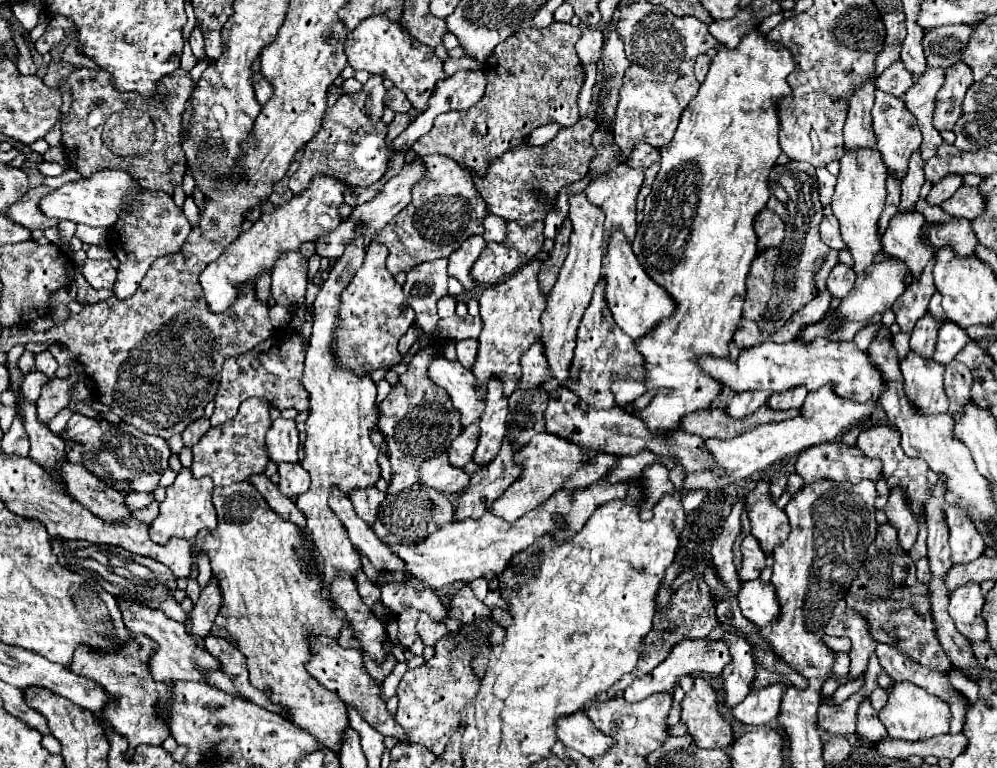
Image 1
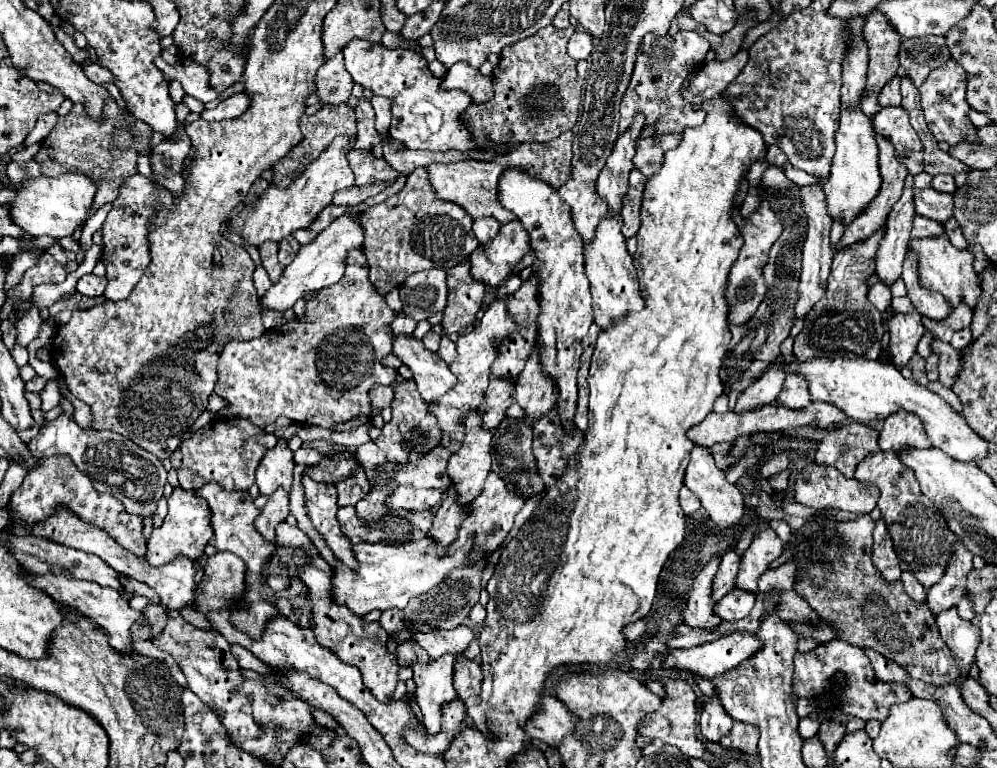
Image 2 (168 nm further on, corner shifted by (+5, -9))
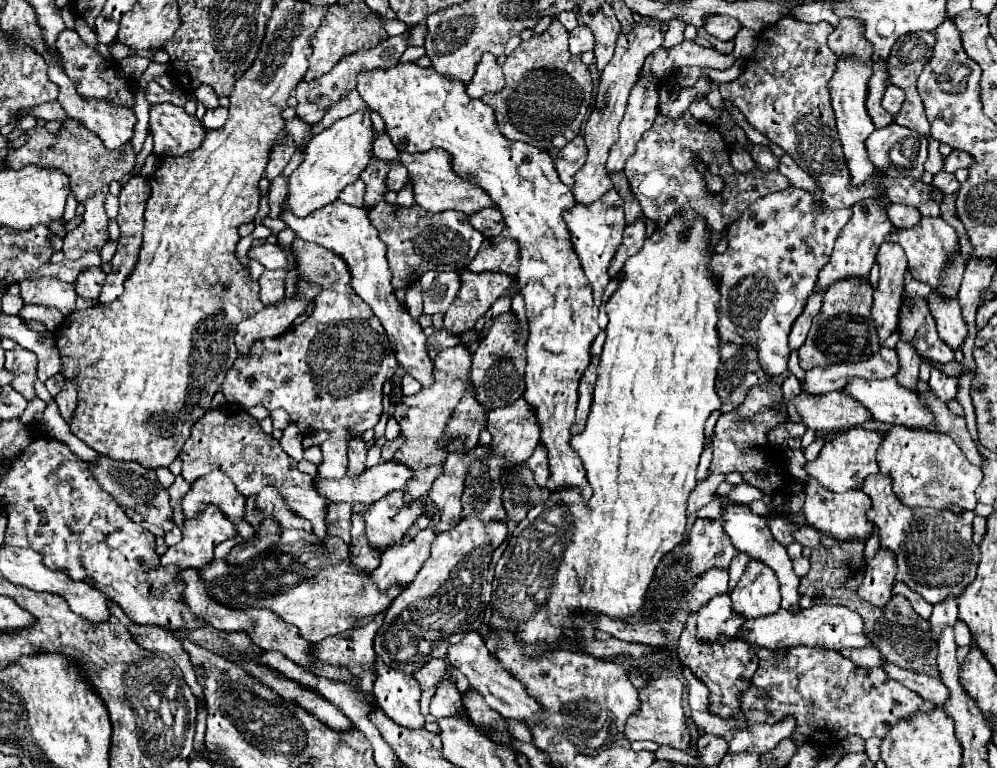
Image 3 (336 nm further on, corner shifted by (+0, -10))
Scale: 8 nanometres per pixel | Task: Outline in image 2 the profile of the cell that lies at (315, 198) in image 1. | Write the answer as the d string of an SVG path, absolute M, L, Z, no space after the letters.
M334 137L334 141L320 153L320 157L318 157L316 161L312 161L310 165L306 165L304 171L302 171L300 175L296 175L294 181L292 181L286 189L280 189L280 187L276 187L276 185L272 183L252 205L246 206L236 216L236 222L235 218L234 223L233 219L230 220L229 230L240 233L248 245L256 245L256 247L258 247L258 245L262 245L264 241L276 241L276 243L280 243L284 237L292 235L292 231L310 227L310 223L318 217L318 213L320 213L326 205L332 203L332 195L334 195L336 191L348 189L348 187L354 185L354 173L352 173L352 169L350 169L350 165L348 165L348 159L346 159L346 155L348 155L350 149L352 149L352 137Z

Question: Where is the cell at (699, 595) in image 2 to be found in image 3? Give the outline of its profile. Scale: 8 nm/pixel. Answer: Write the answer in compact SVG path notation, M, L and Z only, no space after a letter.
M691 612L685 622L683 634L679 638L677 654L679 654L679 662L691 668L693 674L709 686L711 700L713 700L711 710L715 714L719 714L721 718L741 716L739 698L749 688L751 678L759 666L759 658L749 646L745 646L739 638L719 638L719 642L699 642L699 638L695 638L695 612Z

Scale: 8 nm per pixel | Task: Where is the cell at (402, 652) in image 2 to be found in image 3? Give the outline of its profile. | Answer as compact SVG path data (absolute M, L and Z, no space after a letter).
M433 658L431 662L427 662L427 666L421 666L415 670L415 678L423 690L423 696L421 696L421 712L423 714L429 714L429 702L437 690L437 686L441 684L443 680L443 674L447 672L447 664L443 658Z

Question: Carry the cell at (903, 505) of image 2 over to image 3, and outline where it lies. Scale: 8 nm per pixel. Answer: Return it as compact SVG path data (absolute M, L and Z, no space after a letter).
M873 474L863 482L861 490L873 500L867 518L879 526L881 546L889 548L897 556L897 580L905 582L911 590L919 592L929 604L945 600L949 594L959 596L963 588L975 578L979 564L979 546L973 542L973 512L963 516L951 514L949 510L935 508L909 508L895 498L891 478L887 474Z

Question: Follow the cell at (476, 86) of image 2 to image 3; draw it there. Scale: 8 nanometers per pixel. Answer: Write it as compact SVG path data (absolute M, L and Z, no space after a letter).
M483 54L471 82L465 88L467 88L467 94L471 94L473 98L481 98L485 94L503 90L503 86L505 86L503 72L497 66L495 56L493 54Z

